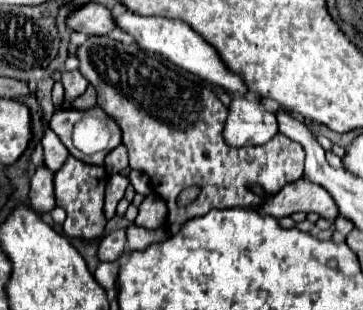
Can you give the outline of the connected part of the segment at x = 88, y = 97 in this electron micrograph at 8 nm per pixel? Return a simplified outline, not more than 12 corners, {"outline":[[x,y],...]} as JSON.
{"outline":[[89,85],[73,104],[61,104],[63,110],[70,108],[87,110],[97,104],[97,92]]}

